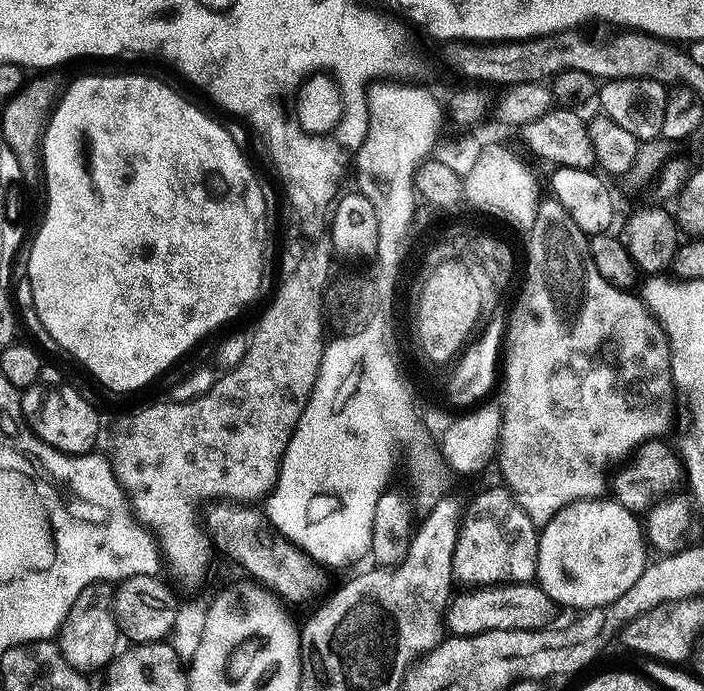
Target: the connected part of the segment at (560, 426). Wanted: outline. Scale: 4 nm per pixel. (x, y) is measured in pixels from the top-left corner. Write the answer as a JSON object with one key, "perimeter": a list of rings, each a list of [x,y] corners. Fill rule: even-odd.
{"perimeter":[[[555,198],[541,199],[540,205],[536,208],[536,217],[534,218],[534,226],[527,229],[526,236],[528,236],[528,273],[524,276],[524,285],[520,288],[520,297],[516,300],[516,305],[507,313],[507,333],[503,339],[502,345],[502,378],[504,374],[504,400],[502,399],[502,415],[500,417],[500,443],[498,446],[498,458],[500,454],[500,472],[504,475],[503,483],[506,485],[509,492],[515,496],[516,501],[526,510],[526,514],[537,526],[542,526],[551,516],[562,508],[562,506],[570,503],[571,500],[595,500],[603,497],[606,492],[606,476],[604,480],[604,472],[602,468],[605,466],[607,460],[614,460],[618,456],[625,457],[631,453],[639,444],[645,440],[650,440],[661,435],[660,431],[664,428],[664,407],[668,404],[668,395],[673,395],[674,385],[672,383],[672,365],[670,363],[670,353],[668,351],[668,340],[664,337],[664,332],[661,331],[659,324],[653,319],[652,313],[643,302],[639,295],[631,296],[631,291],[616,287],[615,284],[606,282],[606,278],[602,278],[602,274],[598,274],[598,266],[594,266],[594,258],[588,249],[589,237],[585,235],[582,229],[579,228],[578,223],[574,222],[567,207]]]}

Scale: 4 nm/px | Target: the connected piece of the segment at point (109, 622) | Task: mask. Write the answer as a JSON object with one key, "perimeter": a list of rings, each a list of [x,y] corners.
{"perimeter":[[[111,583],[91,584],[74,598],[74,606],[70,606],[70,614],[66,614],[64,624],[58,633],[58,643],[61,654],[85,674],[91,673],[91,668],[103,669],[112,663],[117,655],[116,643],[122,640],[122,633],[116,625],[116,612],[112,609],[114,588]]]}

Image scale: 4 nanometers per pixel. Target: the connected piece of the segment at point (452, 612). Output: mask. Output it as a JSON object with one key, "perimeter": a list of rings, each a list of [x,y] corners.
{"perimeter":[[[536,582],[472,586],[460,591],[464,592],[457,591],[449,599],[442,615],[443,627],[453,636],[477,636],[490,630],[511,628],[531,632],[549,627],[553,623],[552,615],[558,612],[557,605],[552,603]]]}

